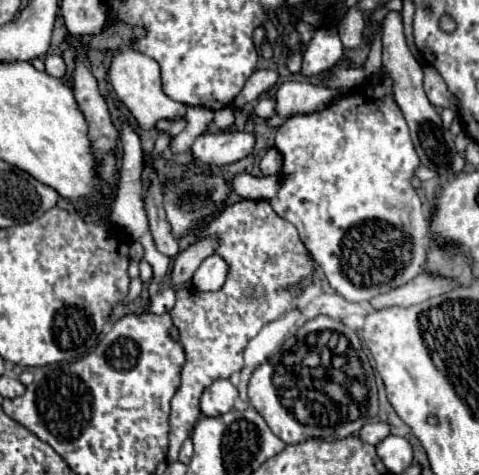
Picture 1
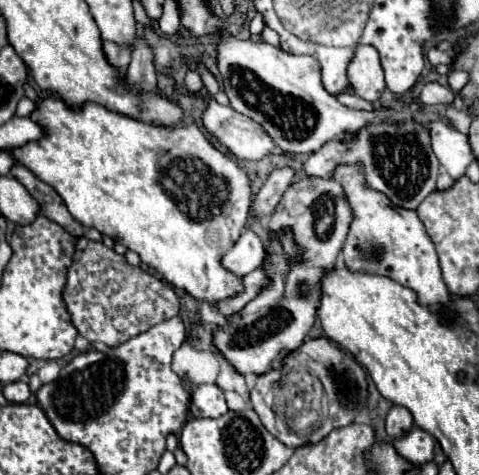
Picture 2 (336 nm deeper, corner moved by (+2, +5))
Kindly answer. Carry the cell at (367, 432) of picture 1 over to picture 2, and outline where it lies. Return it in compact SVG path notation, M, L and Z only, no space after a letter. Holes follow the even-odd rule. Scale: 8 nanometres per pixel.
M391 407L385 419L385 431L391 439L403 437L413 427L413 415L405 407Z

